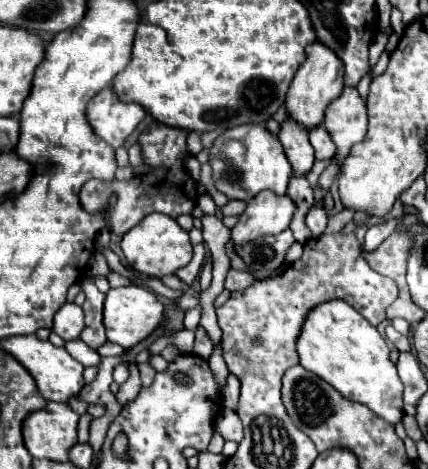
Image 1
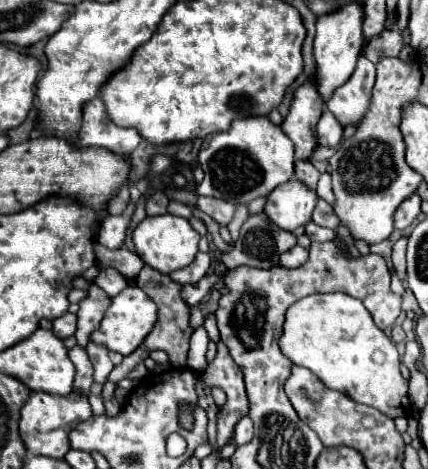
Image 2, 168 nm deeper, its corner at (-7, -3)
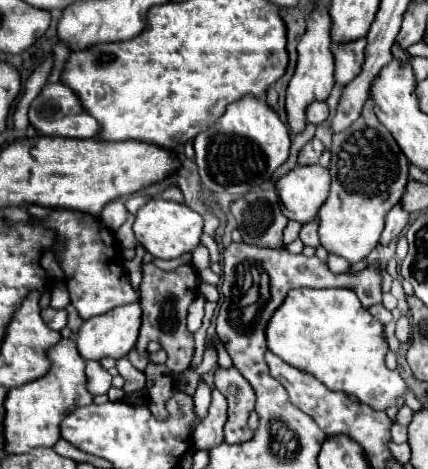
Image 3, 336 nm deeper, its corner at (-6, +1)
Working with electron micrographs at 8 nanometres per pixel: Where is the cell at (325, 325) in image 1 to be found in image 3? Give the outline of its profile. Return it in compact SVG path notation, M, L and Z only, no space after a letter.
M292 289L270 317L266 325L266 341L268 351L278 355L288 365L316 377L332 391L342 391L358 397L360 403L376 411L384 411L386 407L396 405L396 397L406 391L402 377L384 365L388 345L382 339L382 323L362 307L352 289Z

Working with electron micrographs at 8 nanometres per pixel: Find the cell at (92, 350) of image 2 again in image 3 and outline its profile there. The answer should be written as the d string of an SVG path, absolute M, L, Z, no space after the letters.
M86 361L86 389L96 395L106 395L110 389L110 373L100 367L98 361Z

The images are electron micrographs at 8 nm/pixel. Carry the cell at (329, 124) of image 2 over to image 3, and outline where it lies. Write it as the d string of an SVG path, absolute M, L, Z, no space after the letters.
M312 101L306 107L306 121L314 123L314 125L320 125L326 119L328 119L328 105L326 105L326 101Z

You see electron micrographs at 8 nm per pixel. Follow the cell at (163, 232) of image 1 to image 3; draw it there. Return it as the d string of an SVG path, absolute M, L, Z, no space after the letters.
M152 199L146 205L142 205L136 213L136 221L134 221L134 233L138 237L138 241L144 245L144 249L160 259L174 259L180 257L192 249L196 249L196 245L200 243L200 235L202 235L202 215L192 211L188 205L184 203L176 203L176 201L164 201L164 199Z

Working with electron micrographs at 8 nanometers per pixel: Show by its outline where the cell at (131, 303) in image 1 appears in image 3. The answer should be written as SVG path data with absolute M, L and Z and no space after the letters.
M140 303L134 305L122 305L116 307L104 315L96 315L90 317L82 323L80 331L76 333L76 349L80 353L80 357L84 357L86 361L100 361L104 357L112 357L112 359L120 359L126 357L126 353L136 345L138 339L138 329L140 329Z

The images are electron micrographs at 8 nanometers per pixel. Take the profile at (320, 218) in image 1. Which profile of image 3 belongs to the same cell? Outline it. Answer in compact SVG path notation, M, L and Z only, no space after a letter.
M310 221L306 225L302 225L302 231L300 231L300 239L304 245L310 245L310 247L318 247L320 241L318 241L318 223L316 221Z

